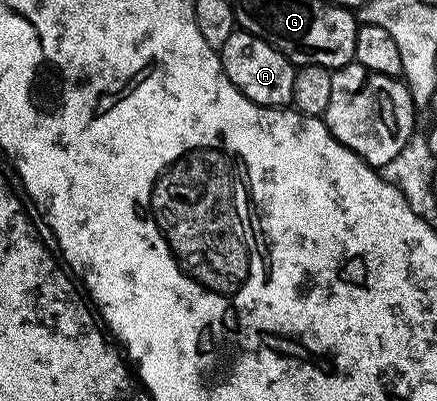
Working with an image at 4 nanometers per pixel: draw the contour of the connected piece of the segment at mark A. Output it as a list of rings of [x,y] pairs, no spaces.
[[[238,28],[232,33],[230,40],[226,40],[226,44],[219,46],[218,53],[226,76],[230,76],[242,96],[259,106],[284,108],[291,103],[297,67],[266,39]]]

